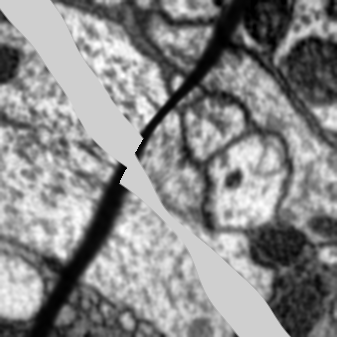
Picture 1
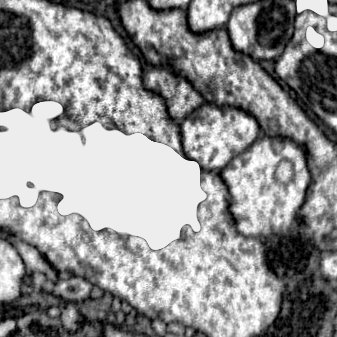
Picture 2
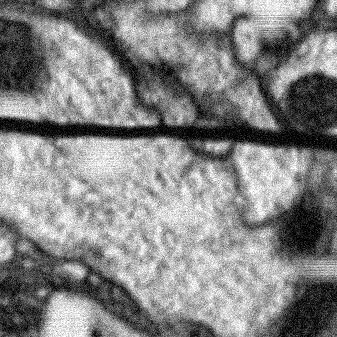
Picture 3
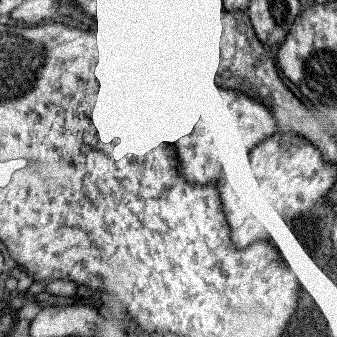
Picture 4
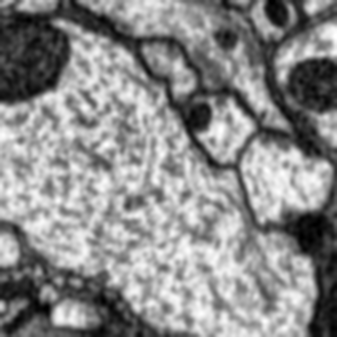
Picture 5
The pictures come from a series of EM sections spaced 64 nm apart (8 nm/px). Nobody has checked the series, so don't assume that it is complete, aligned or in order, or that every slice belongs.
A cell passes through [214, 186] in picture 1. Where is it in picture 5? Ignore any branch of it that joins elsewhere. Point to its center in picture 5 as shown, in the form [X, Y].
[279, 179]

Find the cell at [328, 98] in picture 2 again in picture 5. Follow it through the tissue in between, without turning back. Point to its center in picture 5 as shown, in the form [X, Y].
[334, 72]

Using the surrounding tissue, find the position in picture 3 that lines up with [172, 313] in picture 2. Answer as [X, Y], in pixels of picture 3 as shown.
[173, 307]

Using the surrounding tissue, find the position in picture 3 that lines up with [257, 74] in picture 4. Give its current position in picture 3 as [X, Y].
[242, 94]

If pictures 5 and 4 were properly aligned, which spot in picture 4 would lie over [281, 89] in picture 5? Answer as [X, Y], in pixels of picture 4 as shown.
[295, 86]

